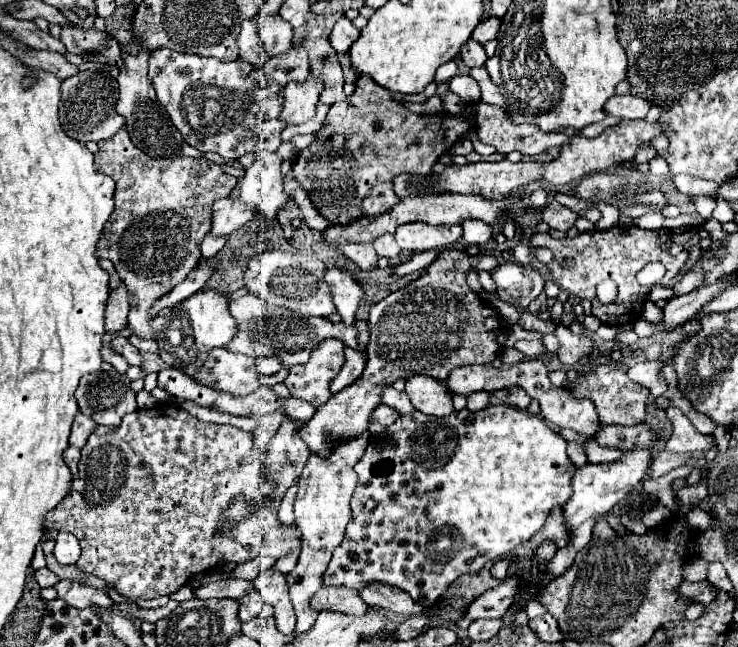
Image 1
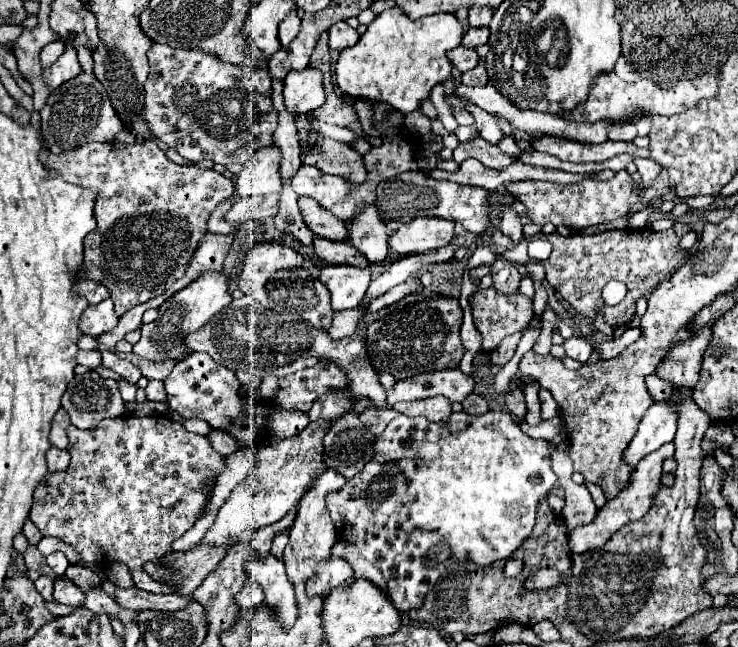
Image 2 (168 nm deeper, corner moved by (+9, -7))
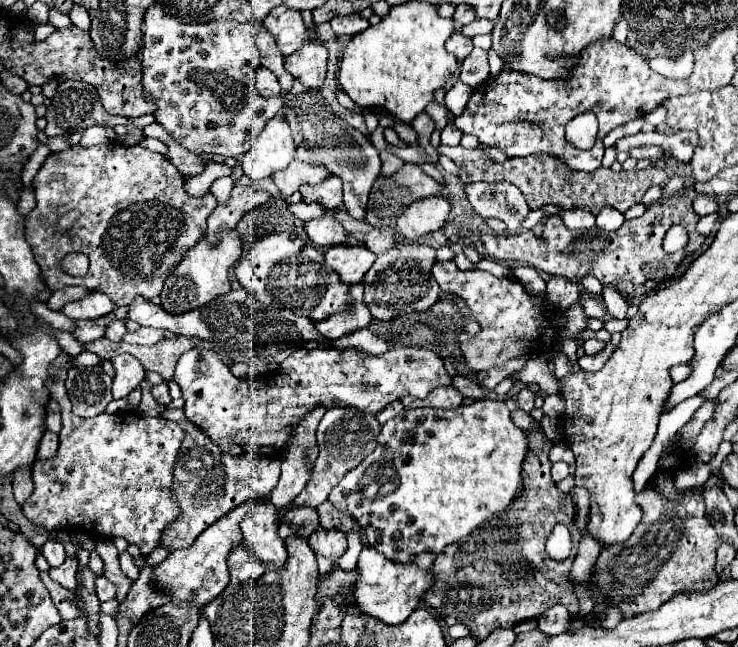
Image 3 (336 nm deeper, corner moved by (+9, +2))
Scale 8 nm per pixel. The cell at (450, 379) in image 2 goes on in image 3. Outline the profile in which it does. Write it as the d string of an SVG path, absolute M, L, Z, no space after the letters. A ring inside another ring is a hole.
M391 347L387 353L375 357L359 349L299 349L295 355L287 357L269 377L259 377L255 381L235 379L229 371L229 365L221 363L215 351L209 349L193 349L181 355L175 377L181 387L187 413L185 417L195 423L223 453L243 455L243 453L261 453L261 455L279 455L285 451L295 427L299 421L317 405L325 409L331 407L355 407L365 413L377 415L389 403L403 399L405 395L427 397L429 391L439 385L451 385L451 377L445 371L443 359L439 359L431 349L423 347Z

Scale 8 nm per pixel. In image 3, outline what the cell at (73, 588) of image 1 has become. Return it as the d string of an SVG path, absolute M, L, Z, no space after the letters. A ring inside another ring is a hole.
M67 557L61 567L49 569L49 575L51 575L55 581L59 581L63 587L75 591L75 587L77 587L77 579L75 579L75 577L77 577L77 569L79 569L77 557Z

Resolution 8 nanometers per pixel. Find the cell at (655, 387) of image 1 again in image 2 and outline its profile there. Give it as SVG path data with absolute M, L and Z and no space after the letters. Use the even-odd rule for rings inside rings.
M657 374L645 376L645 384L647 384L647 390L655 402L663 402L673 394L673 384L661 380Z

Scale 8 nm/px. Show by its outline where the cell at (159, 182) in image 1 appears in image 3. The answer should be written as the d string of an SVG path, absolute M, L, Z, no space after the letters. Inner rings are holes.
M75 145L67 151L51 153L33 179L37 207L25 217L25 239L29 241L35 261L47 279L47 287L57 291L65 285L81 285L89 291L105 293L117 307L129 305L137 295L145 299L159 297L163 281L173 271L175 263L183 259L185 251L205 235L207 217L217 207L217 199L211 193L201 199L189 197L183 189L183 183L185 177L175 169L175 165L171 165L167 157L147 151L141 145ZM73 209L81 213L79 219L73 223L67 235L57 235L59 217ZM73 251L83 253L89 259L89 271L85 277L71 277L59 269L59 261Z

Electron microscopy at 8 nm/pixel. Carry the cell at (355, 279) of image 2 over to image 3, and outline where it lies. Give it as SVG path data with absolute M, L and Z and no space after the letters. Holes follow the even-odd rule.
M335 245L325 251L325 265L333 267L341 275L345 283L361 283L365 271L375 261L375 253L371 253L365 245Z

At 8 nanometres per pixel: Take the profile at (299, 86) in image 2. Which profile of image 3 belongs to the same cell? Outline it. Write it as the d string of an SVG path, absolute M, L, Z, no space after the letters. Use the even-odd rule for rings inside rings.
M307 43L299 51L285 57L285 69L307 87L321 87L327 71L329 51L325 45Z

